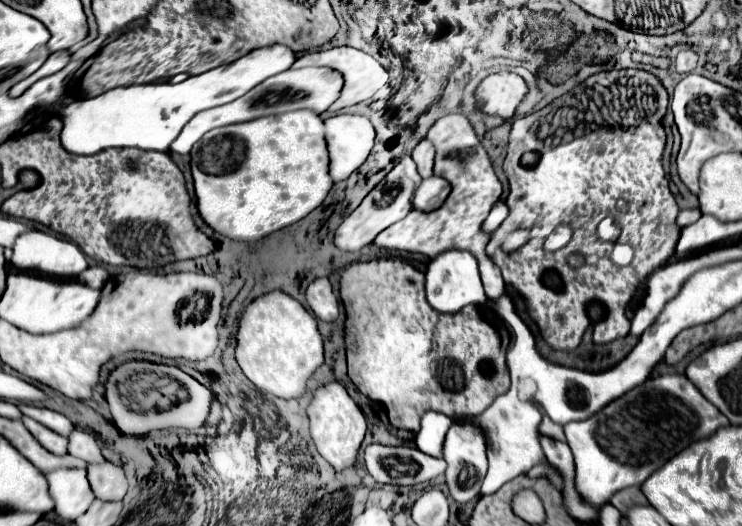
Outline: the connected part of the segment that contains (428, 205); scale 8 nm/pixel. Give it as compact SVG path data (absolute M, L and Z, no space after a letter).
M442 177L424 179L422 185L418 187L418 193L414 195L414 207L418 211L434 211L434 209L442 207L442 203L450 195L450 191L452 191L450 183Z

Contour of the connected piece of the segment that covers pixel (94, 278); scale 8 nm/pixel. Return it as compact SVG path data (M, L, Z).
M94 265L94 267L88 267L84 269L80 275L78 275L78 281L92 287L92 289L102 289L104 283L108 279L108 271L100 265Z

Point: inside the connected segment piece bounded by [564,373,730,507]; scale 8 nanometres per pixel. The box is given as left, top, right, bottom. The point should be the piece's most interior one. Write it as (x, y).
(620, 446)

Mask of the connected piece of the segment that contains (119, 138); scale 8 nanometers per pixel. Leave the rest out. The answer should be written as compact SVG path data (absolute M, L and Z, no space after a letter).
M268 45L262 49L250 51L246 57L240 57L238 61L232 61L228 65L210 69L202 75L188 77L186 81L172 85L172 83L148 83L148 85L128 85L128 87L116 87L112 91L106 91L94 99L76 99L68 105L62 105L66 95L62 95L58 101L52 105L44 107L42 111L32 111L36 113L62 113L62 131L60 131L60 143L62 147L72 153L72 155L94 155L100 153L108 147L138 147L138 149L148 149L148 151L170 151L170 143L180 135L184 125L200 111L218 107L222 103L230 103L242 95L246 95L252 87L262 83L264 79L282 73L292 67L296 61L296 55L286 47L286 45Z

